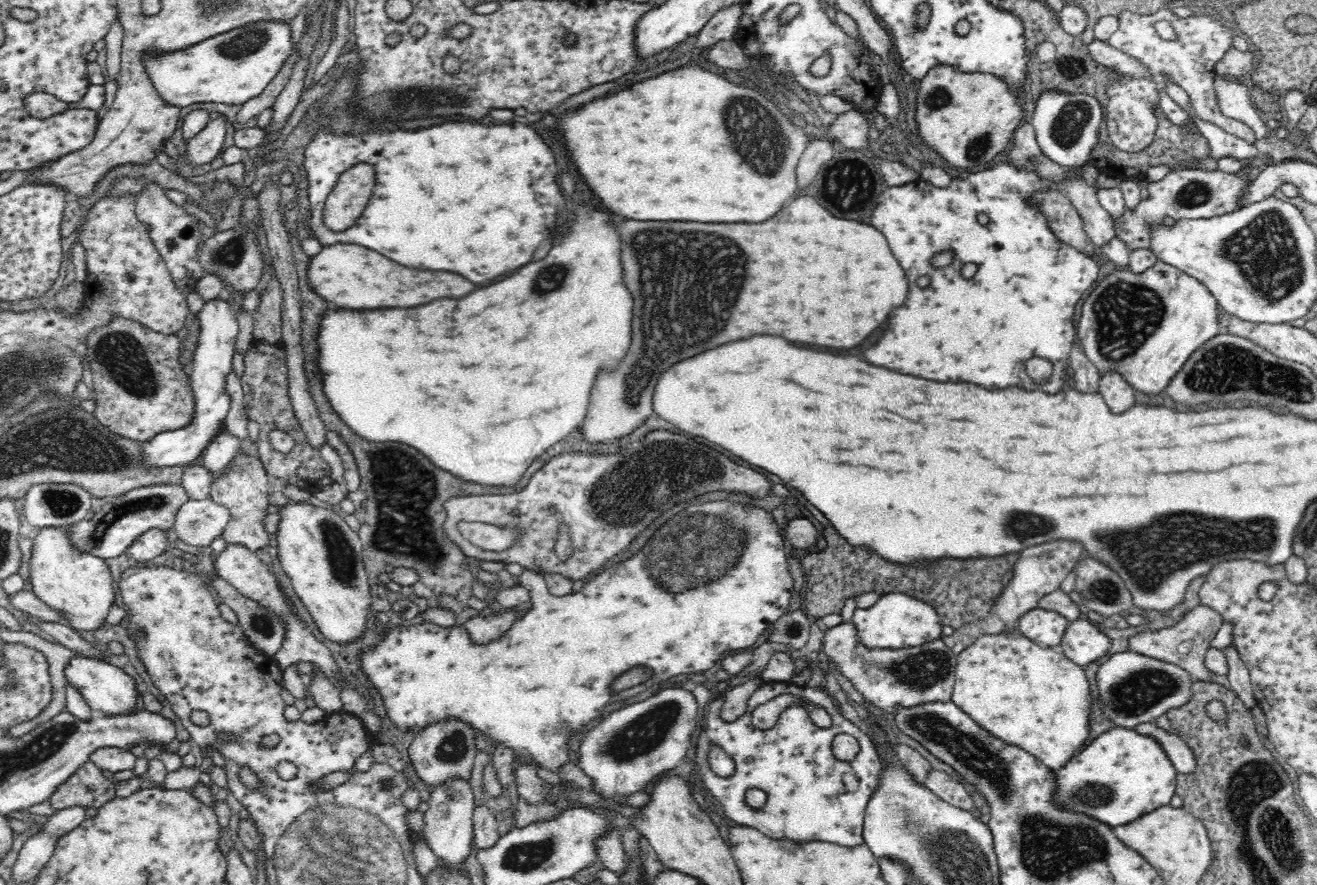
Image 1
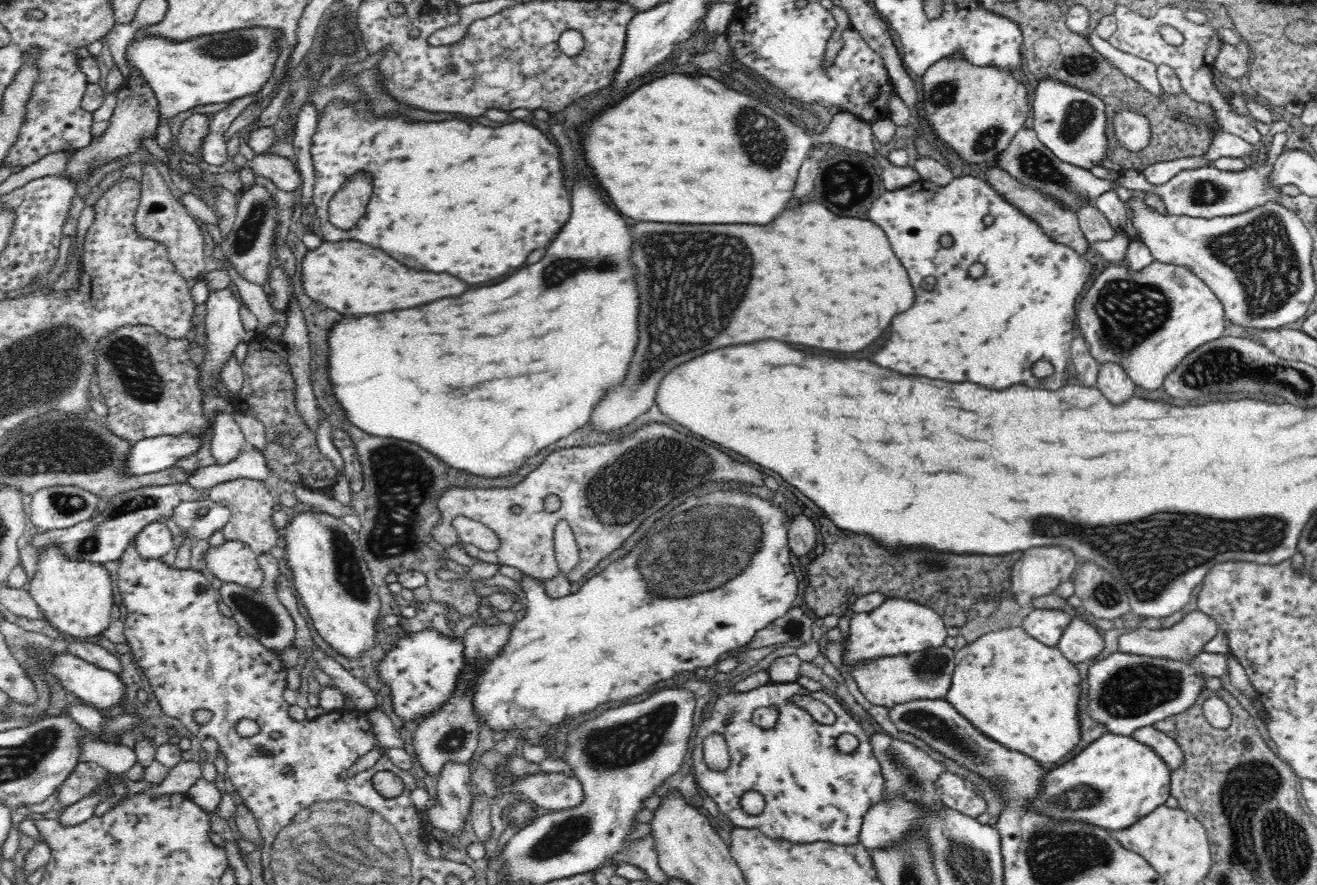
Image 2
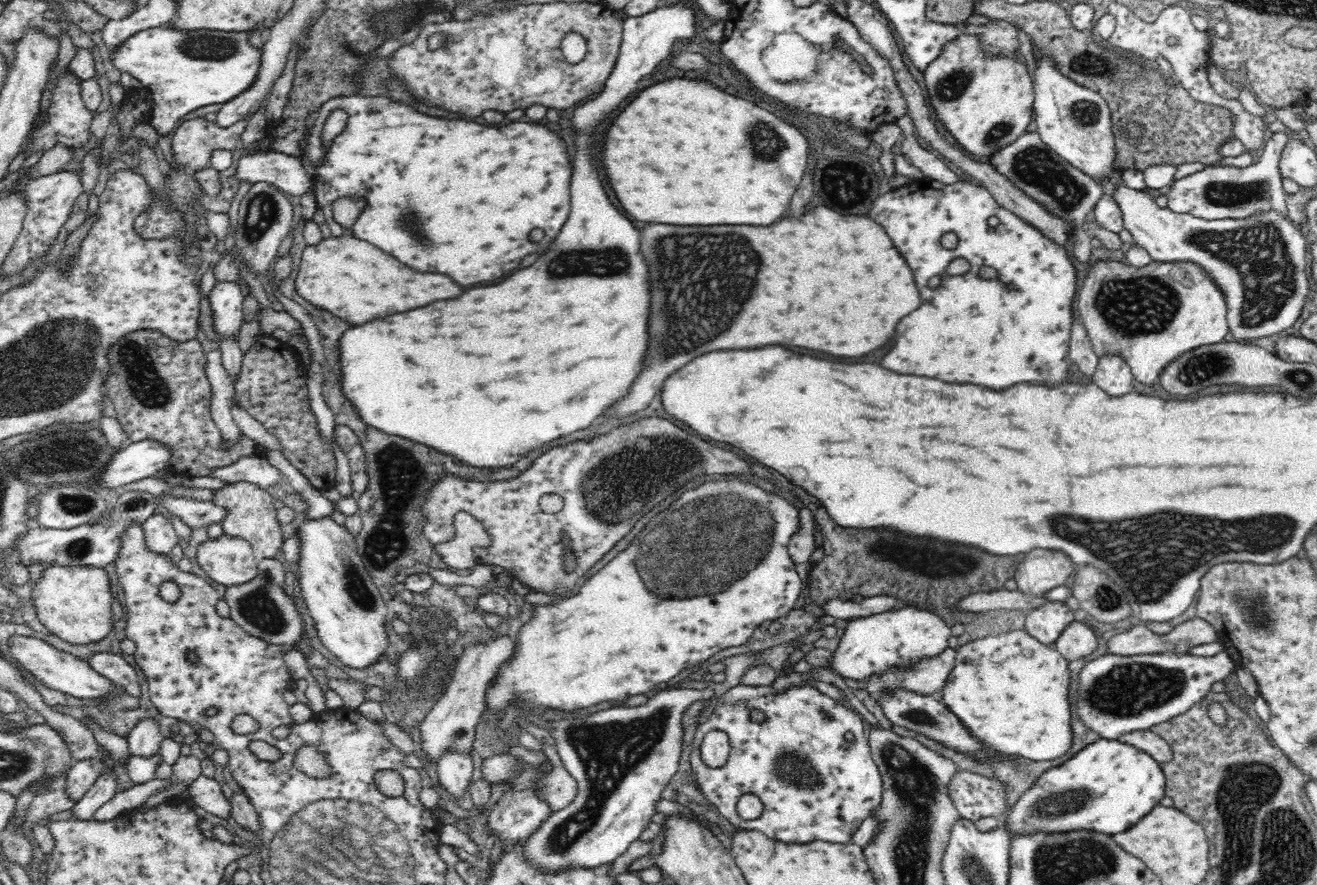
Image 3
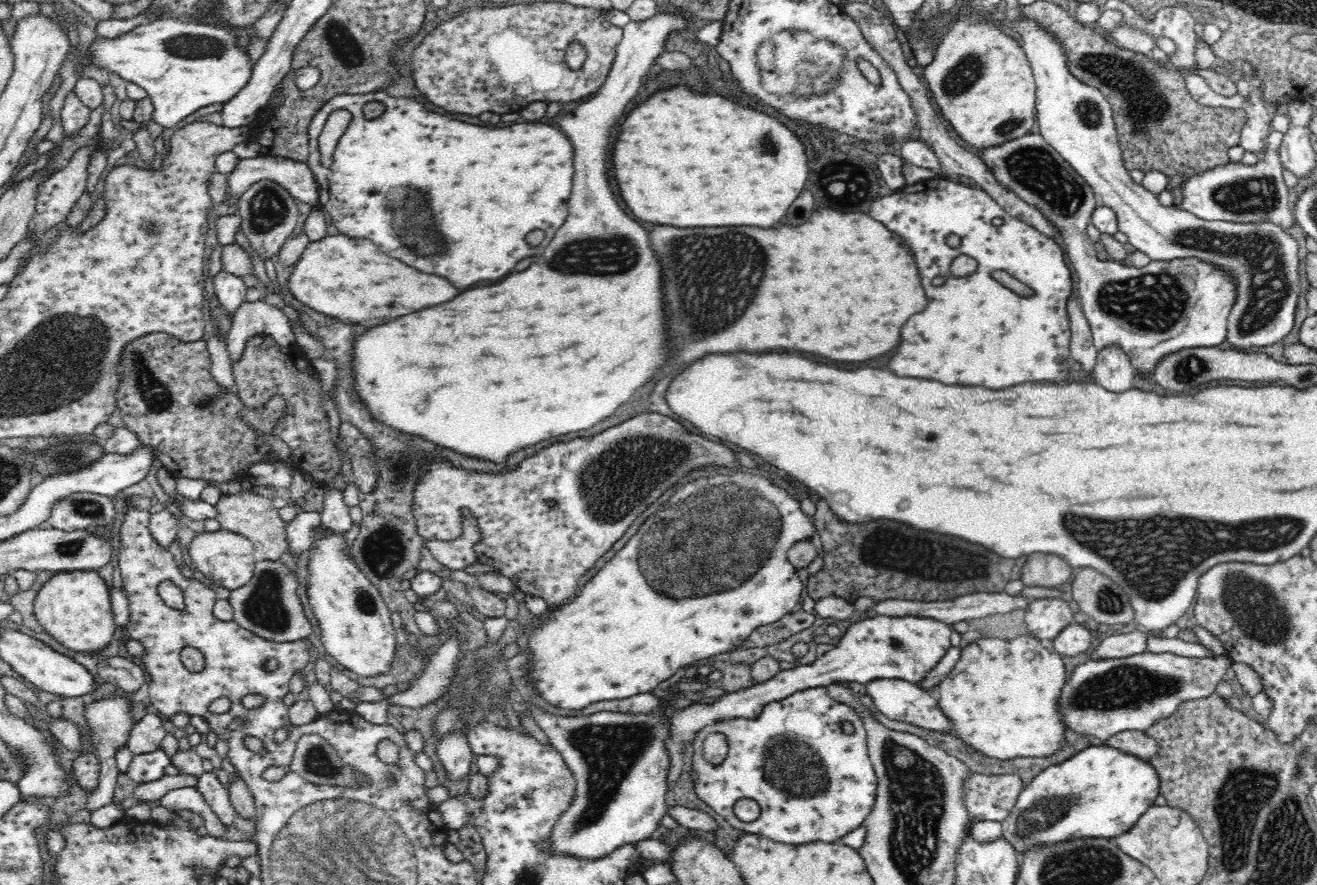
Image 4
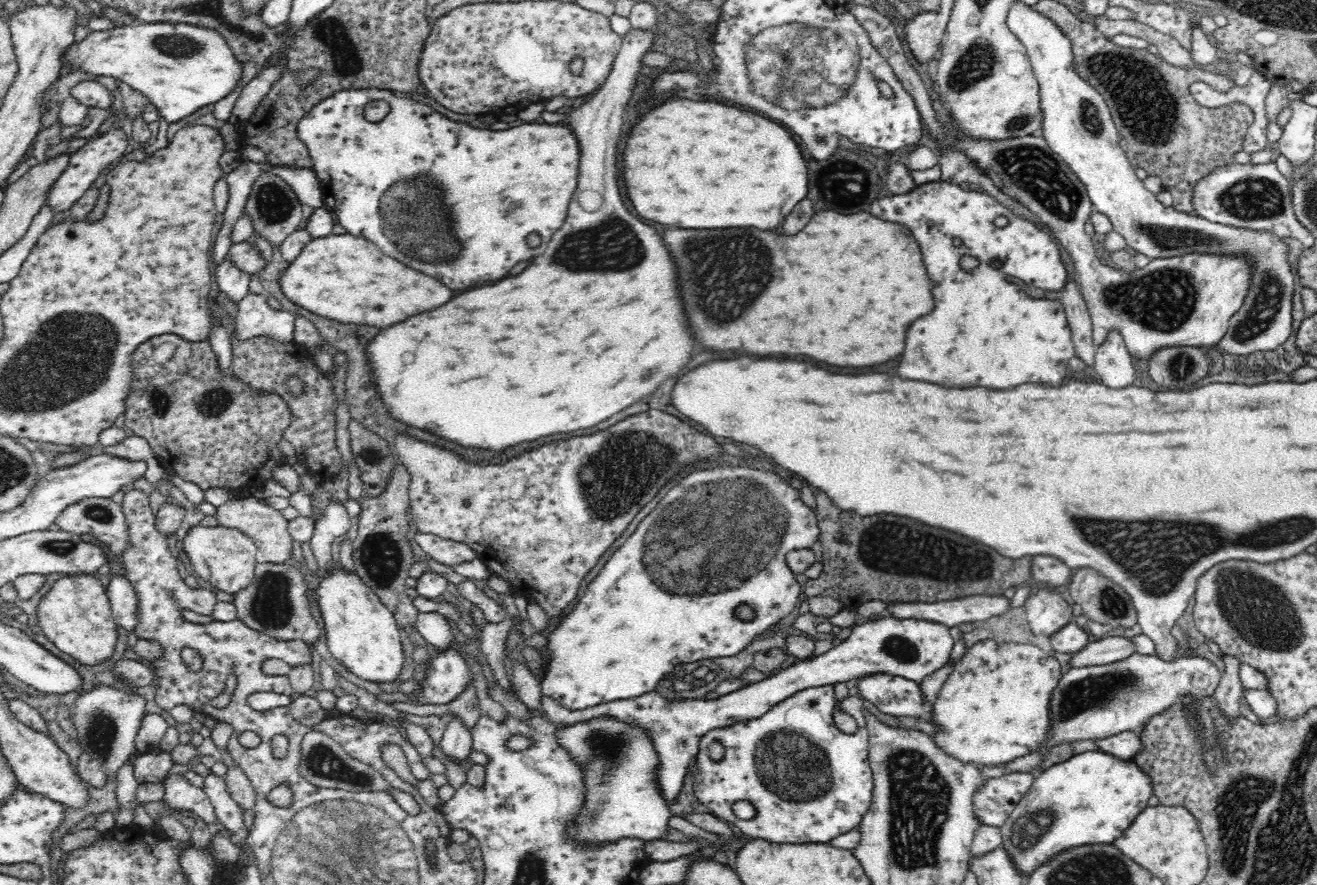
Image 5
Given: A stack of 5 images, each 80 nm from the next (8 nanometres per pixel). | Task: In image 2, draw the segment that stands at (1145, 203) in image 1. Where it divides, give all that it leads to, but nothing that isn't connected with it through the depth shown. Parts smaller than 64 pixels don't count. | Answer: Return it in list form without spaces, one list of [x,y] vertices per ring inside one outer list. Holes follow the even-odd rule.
[[[1276,133],[1268,146],[1268,158],[1258,168],[1246,168],[1240,172],[1224,172],[1215,167],[1182,170],[1162,187],[1152,186],[1146,181],[1143,173],[1136,169],[1127,169],[1119,176],[1116,183],[1119,187],[1153,193],[1159,196],[1170,214],[1192,216],[1211,220],[1219,217],[1236,217],[1248,213],[1258,206],[1266,206],[1270,202],[1280,204],[1280,189],[1271,182],[1278,158],[1284,153],[1286,133]]]

